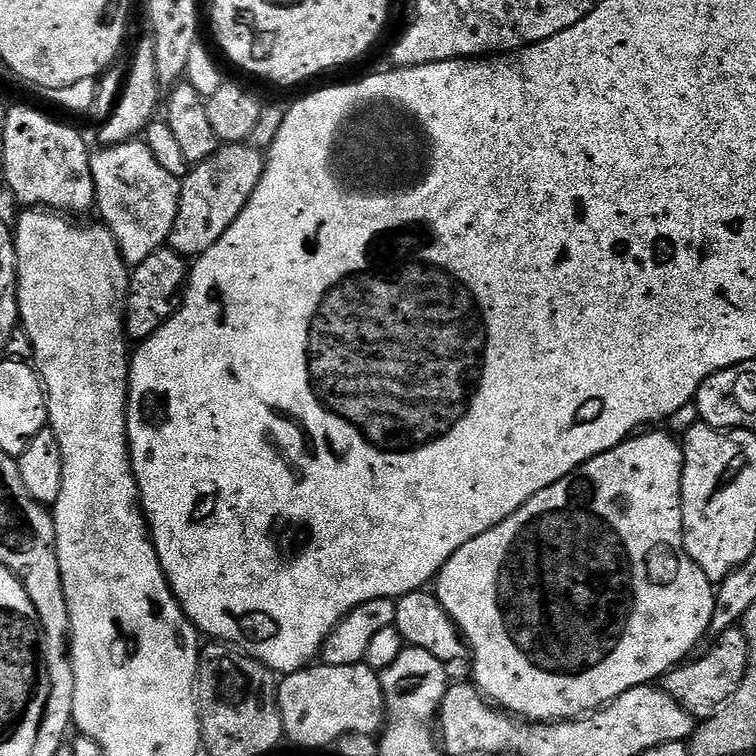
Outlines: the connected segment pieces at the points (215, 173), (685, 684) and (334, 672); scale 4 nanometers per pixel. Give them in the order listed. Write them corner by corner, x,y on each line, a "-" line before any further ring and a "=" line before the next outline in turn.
248,142
225,143
201,164
189,167
180,186
178,218
167,247
185,258
195,258
210,250
230,230
246,202
250,202
250,194
254,194
264,173
265,159
265,153
=
738,626
727,628
721,636
715,637
714,643
716,645
705,656
697,655
687,662
681,662
662,677
664,691
669,692
698,722
718,714
718,710
730,699
734,690
742,686
750,663
746,634
=
323,662
313,663
297,672
289,672
279,681
276,701
280,707
280,717
287,743
297,744
300,748
329,748
346,734
357,732
376,736
385,727
386,709
384,691
380,685
380,673
366,663
350,666
330,666

